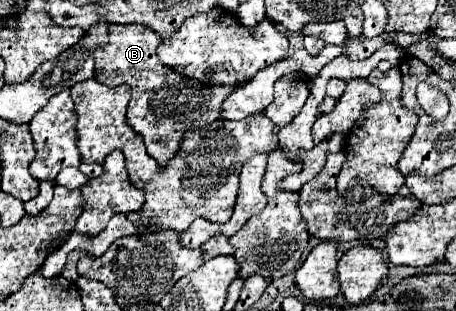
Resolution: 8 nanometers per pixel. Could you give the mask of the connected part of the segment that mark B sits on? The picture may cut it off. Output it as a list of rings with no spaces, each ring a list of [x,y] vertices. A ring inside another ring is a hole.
[[[109,25],[109,41],[95,49],[95,79],[103,85],[117,87],[129,85],[133,95],[127,109],[129,125],[143,135],[147,153],[165,167],[173,155],[177,155],[179,145],[187,131],[201,129],[221,119],[223,101],[235,91],[235,85],[197,85],[195,79],[183,77],[171,67],[163,65],[155,53],[161,37],[143,25]]]

